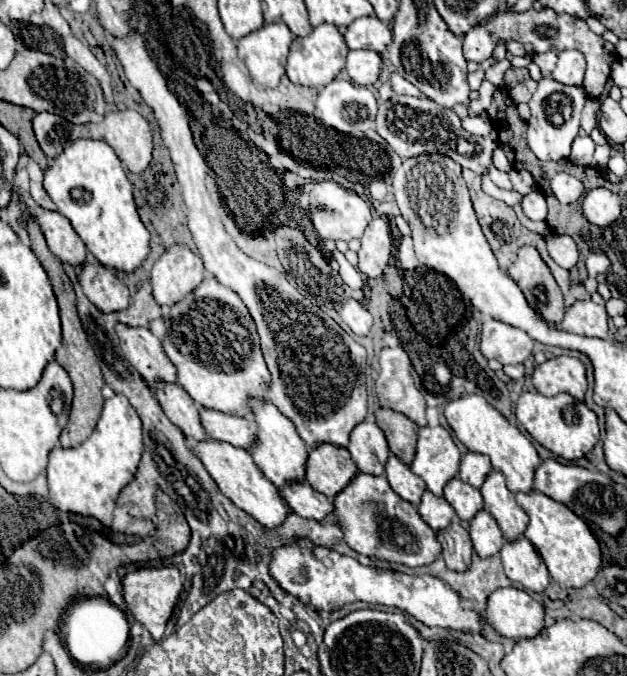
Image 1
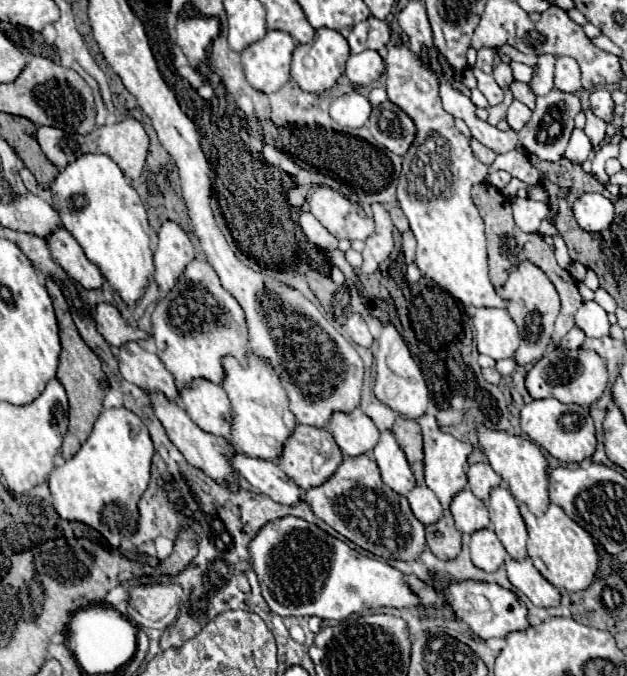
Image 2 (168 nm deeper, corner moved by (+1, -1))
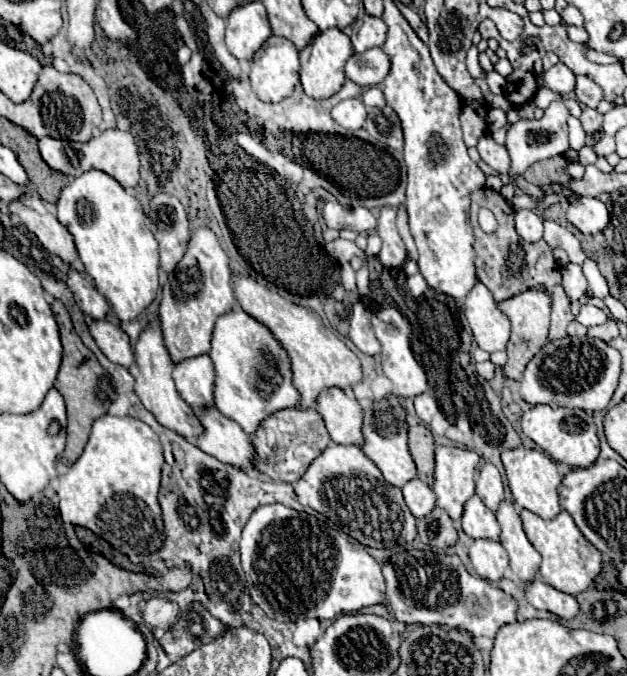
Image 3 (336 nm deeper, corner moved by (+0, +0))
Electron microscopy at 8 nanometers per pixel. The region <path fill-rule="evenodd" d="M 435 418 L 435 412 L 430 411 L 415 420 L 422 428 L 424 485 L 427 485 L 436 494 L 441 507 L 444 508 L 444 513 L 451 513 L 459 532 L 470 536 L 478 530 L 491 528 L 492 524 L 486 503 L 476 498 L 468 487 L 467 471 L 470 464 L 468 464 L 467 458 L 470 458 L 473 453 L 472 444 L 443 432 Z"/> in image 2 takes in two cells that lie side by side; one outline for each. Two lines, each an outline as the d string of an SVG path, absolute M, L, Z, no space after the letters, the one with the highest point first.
M430 411L415 421L422 428L424 485L427 485L436 494L441 507L444 508L444 513L448 513L450 511L451 501L455 495L458 495L458 492L468 487L467 471L470 464L468 464L467 458L470 458L471 453L473 453L473 446L471 443L461 441L453 435L443 432L435 418L435 412Z
M469 487L455 495L451 501L449 513L453 516L459 532L469 536L478 530L492 527L486 503L476 498Z

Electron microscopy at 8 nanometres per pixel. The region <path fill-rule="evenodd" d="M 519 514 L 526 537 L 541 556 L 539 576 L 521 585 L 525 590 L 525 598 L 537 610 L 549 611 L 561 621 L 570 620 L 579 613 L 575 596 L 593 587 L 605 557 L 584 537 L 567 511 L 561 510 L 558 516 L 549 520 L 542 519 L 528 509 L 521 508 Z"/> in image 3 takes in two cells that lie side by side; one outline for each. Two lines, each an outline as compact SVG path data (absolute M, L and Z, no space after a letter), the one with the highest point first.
M521 508L519 514L526 537L541 556L538 576L541 581L573 596L593 587L594 579L601 572L605 557L584 537L567 511L561 510L558 516L549 520L542 519L528 509Z
M539 577L521 586L525 590L525 598L537 610L549 611L561 621L570 620L579 613L575 596L554 589L548 583L541 581Z

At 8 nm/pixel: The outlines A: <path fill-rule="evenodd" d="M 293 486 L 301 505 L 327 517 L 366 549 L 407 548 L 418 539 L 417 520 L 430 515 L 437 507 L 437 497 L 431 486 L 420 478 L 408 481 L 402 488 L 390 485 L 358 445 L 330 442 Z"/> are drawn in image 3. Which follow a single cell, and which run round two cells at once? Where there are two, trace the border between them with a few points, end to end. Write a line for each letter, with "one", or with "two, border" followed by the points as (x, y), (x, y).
A: two, border (401, 488), (400, 490), (407, 509), (417, 519)

